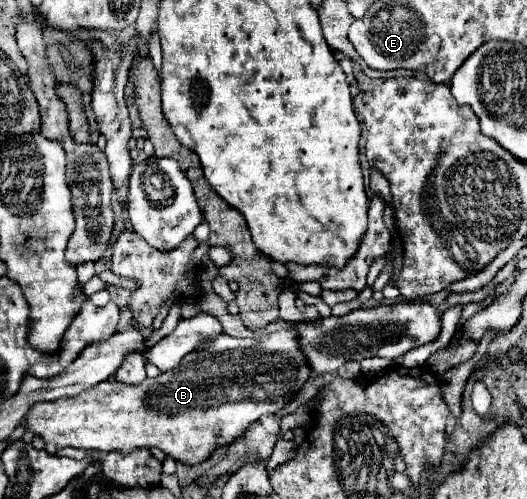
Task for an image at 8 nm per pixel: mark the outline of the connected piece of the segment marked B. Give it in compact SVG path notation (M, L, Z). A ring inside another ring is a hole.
M292 330L244 340L220 334L206 350L190 352L176 370L158 378L146 378L136 386L106 380L76 398L34 404L22 426L40 436L50 454L66 446L124 454L136 448L160 448L174 460L194 466L208 460L216 448L230 446L264 414L284 408L310 374Z

